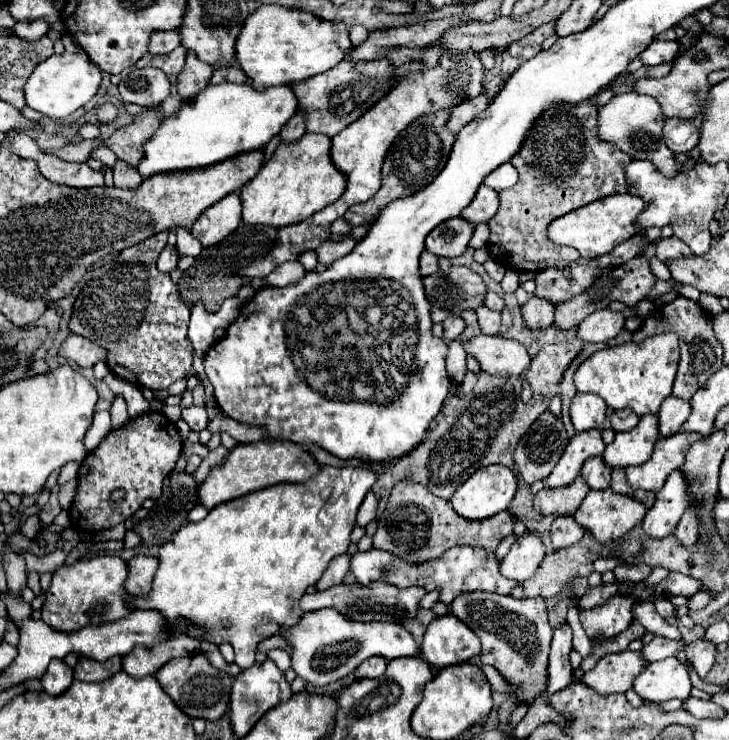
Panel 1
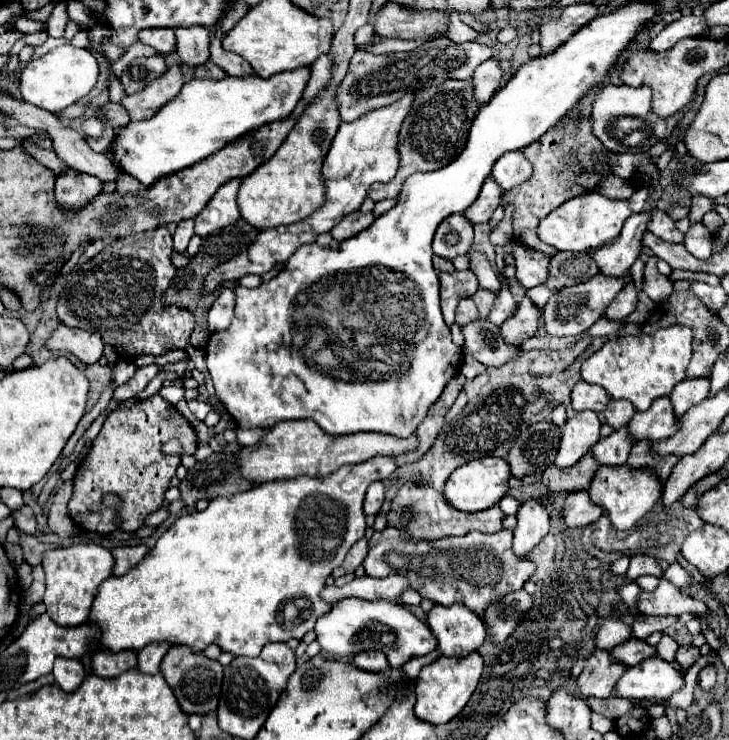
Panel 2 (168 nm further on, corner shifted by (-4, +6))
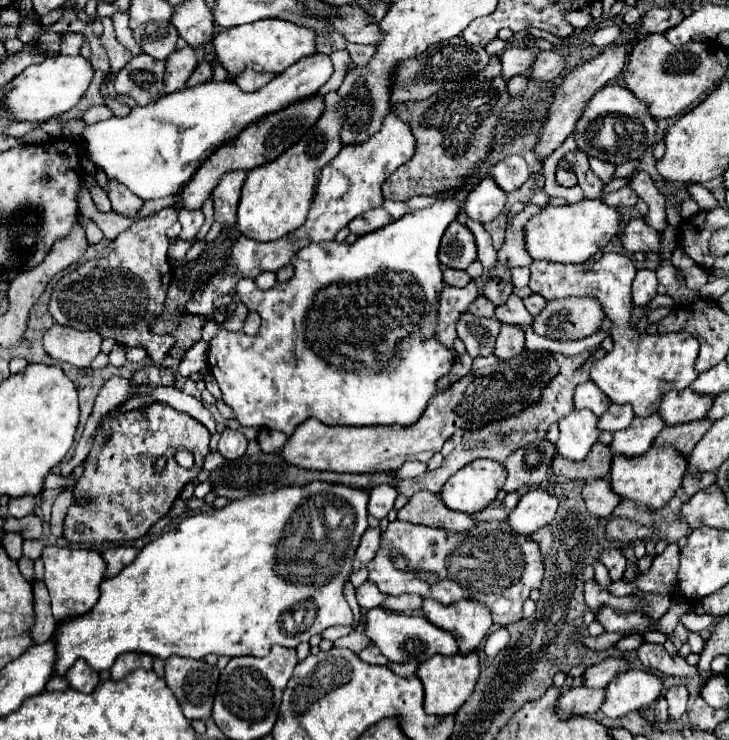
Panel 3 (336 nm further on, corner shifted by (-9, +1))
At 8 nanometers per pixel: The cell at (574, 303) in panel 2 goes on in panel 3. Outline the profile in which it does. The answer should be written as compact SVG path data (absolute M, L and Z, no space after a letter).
M564 297L564 299L554 299L548 301L544 311L534 317L532 329L538 335L544 335L548 339L558 339L558 341L578 341L588 335L594 335L602 321L604 321L604 309L602 303L594 297Z

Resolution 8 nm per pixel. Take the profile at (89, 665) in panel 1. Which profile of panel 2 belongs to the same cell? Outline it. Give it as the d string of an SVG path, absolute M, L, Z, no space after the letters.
M123 650L117 654L109 652L93 654L93 672L103 678L115 678L135 666L137 666L137 652L133 650Z

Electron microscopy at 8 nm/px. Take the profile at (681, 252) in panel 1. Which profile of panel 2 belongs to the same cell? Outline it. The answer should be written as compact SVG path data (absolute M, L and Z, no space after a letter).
M653 208L653 216L649 220L649 226L647 226L655 236L667 240L667 242L683 242L683 234L675 228L675 222L671 220L669 214L661 212L659 208Z

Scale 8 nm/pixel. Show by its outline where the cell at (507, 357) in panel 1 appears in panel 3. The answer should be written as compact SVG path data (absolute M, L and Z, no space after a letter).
M462 315L460 323L456 325L458 337L466 345L466 353L476 359L476 357L488 357L494 353L494 343L496 335L500 331L498 319L484 319L476 315Z

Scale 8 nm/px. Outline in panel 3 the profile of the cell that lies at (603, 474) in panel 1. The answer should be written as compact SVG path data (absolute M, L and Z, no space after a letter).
M654 413L650 417L634 417L634 421L622 429L614 433L610 451L612 455L630 455L630 457L640 457L644 455L650 445L652 439L662 431L664 421Z

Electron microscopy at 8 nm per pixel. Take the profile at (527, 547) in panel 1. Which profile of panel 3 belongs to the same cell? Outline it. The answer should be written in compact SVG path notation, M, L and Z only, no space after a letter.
M532 489L520 497L516 509L510 513L510 527L522 537L530 537L538 529L552 523L558 511L558 499L542 489Z

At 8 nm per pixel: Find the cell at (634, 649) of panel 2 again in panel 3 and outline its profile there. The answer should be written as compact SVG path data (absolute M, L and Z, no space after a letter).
M608 657L602 659L598 665L592 665L584 671L584 685L588 687L606 687L618 673L624 673L632 667L628 659Z

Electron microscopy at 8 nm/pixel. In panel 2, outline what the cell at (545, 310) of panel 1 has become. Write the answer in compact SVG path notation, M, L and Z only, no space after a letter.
M523 298L517 312L515 312L515 316L511 316L501 326L503 340L507 344L521 346L521 342L535 336L535 332L539 328L539 316L541 316L541 310L535 304L531 304L531 300Z

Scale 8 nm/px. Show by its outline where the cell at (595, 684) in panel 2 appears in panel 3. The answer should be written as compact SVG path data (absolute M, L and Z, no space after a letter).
M572 687L564 695L558 697L558 713L560 717L570 715L592 715L600 711L604 703L604 689L592 689L592 687Z

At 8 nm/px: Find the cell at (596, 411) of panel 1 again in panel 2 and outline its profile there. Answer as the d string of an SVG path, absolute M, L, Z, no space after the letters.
M579 380L571 390L571 406L577 412L581 412L581 410L603 412L607 408L609 400L611 398L603 388L589 384L589 382L583 382L583 380Z

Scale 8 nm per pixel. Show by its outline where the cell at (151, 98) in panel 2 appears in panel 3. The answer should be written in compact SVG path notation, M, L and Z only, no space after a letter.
M184 47L182 51L174 51L172 57L166 59L166 75L160 97L184 89L194 69L196 69L196 55L190 47Z

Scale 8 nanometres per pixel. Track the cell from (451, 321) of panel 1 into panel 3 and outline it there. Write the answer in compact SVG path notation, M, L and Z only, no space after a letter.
M482 295L476 297L476 299L470 303L468 311L470 311L472 315L478 315L478 317L494 317L494 307L492 307L492 303L488 303Z

